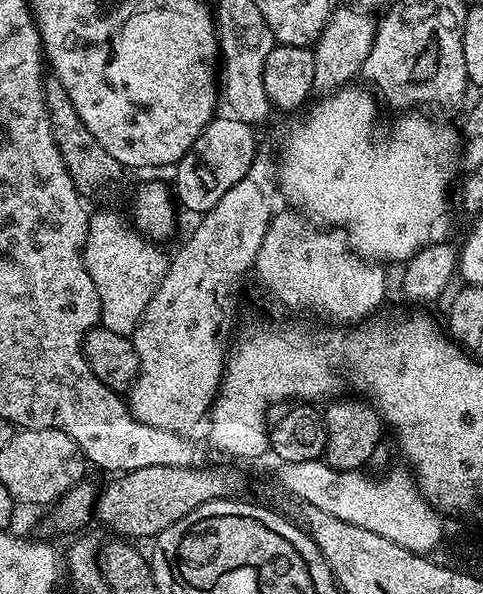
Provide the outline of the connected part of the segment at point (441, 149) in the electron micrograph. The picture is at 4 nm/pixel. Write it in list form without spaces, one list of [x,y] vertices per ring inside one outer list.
[[[352,82],[336,92],[327,93],[316,105],[311,105],[312,113],[305,118],[304,124],[300,124],[284,140],[284,145],[280,148],[278,155],[278,188],[289,200],[293,209],[299,210],[307,219],[320,226],[331,226],[343,230],[348,236],[351,251],[357,256],[373,262],[385,262],[384,260],[401,260],[407,262],[416,256],[423,248],[428,248],[431,244],[439,244],[447,241],[448,227],[452,220],[448,217],[448,187],[452,184],[452,179],[456,176],[456,171],[460,168],[460,136],[448,124],[439,124],[436,120],[431,120],[428,116],[416,116],[420,114],[404,114],[400,121],[384,133],[376,125],[376,100],[367,87],[359,88],[359,83]]]

